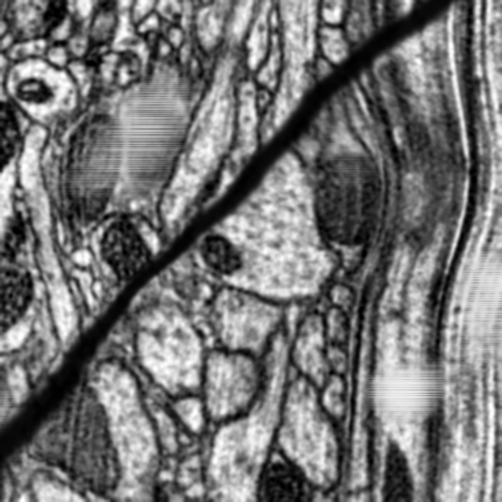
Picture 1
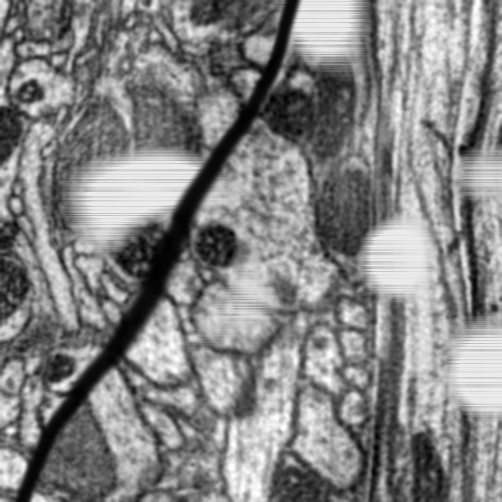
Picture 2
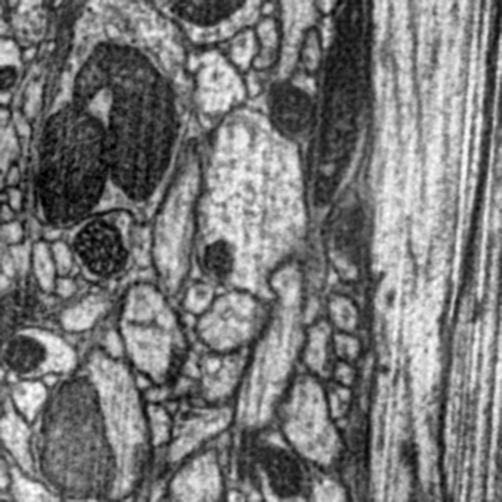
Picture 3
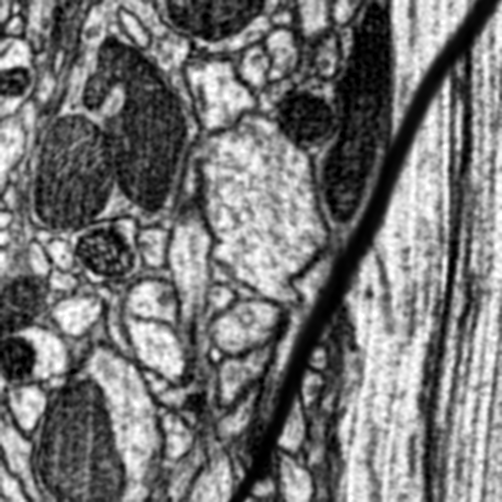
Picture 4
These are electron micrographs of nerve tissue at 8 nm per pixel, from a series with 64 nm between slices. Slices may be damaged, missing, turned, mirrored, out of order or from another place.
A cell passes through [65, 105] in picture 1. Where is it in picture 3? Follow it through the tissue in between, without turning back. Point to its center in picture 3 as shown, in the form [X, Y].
[3, 69]

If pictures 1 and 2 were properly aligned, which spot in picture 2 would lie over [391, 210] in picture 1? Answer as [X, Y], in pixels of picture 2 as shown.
[388, 215]

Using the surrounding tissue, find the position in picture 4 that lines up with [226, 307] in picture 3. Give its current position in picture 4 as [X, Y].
[253, 315]

